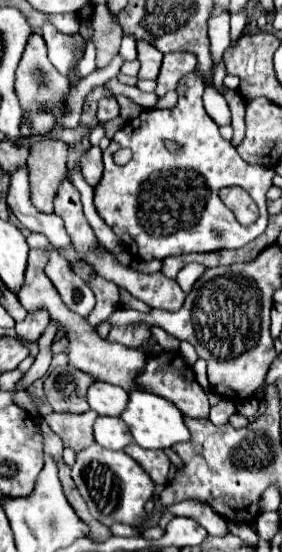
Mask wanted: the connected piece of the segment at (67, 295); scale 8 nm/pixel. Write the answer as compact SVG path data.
M30 233L27 238L29 247L41 249L47 253L48 261L45 274L58 289L62 301L78 315L86 315L94 307L94 293L88 283L74 273L67 260L57 251L48 239L38 233Z

